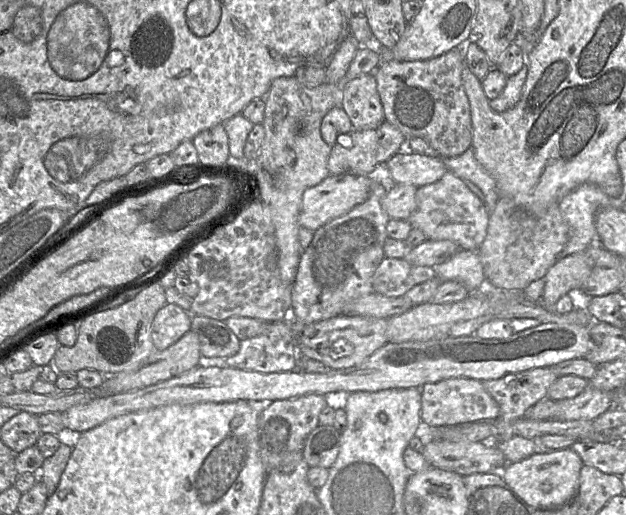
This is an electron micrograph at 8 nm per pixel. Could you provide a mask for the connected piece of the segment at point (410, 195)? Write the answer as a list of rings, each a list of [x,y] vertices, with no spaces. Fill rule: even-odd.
[[[393,184],[383,197],[381,206],[391,219],[407,220],[416,209],[418,187],[410,184]]]

